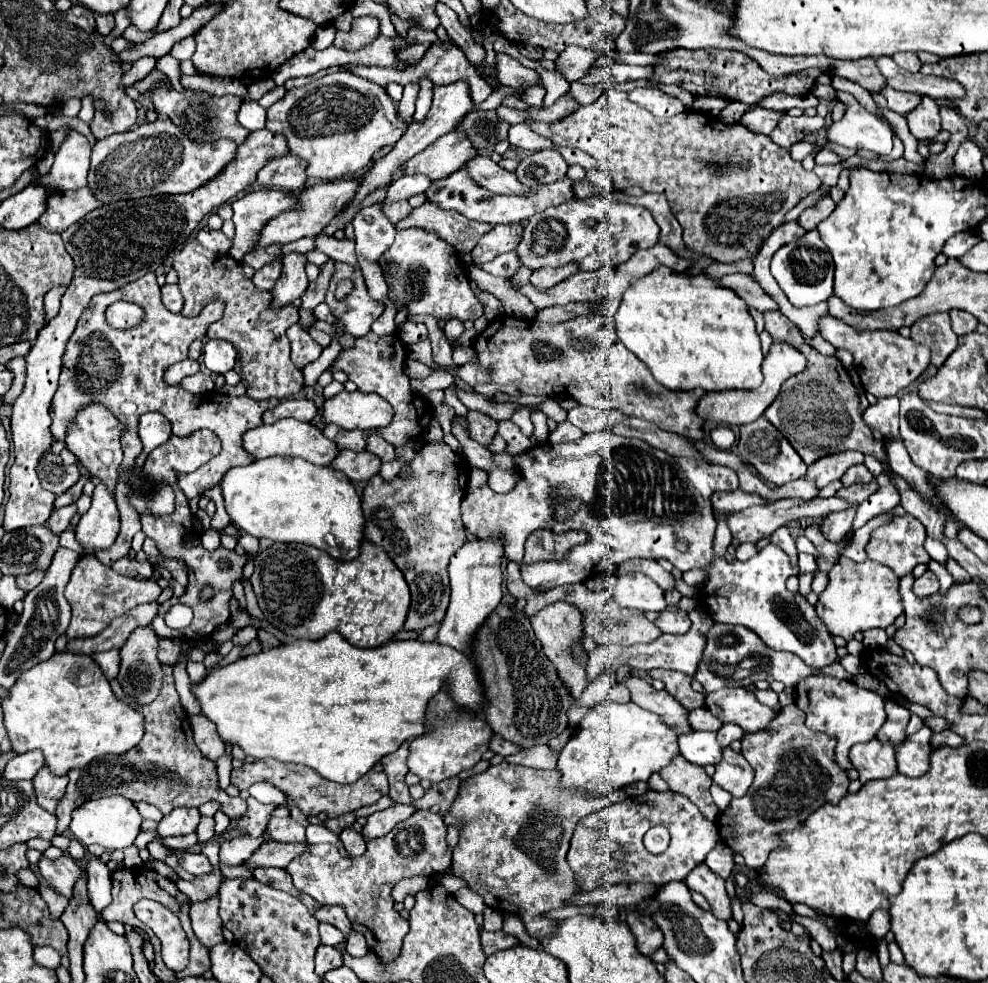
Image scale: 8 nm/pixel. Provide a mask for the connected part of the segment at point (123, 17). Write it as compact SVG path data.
M127 9L117 11L117 13L115 13L115 29L113 29L113 33L110 33L109 36L105 38L105 43L110 46L117 35L123 35L123 31L131 25L129 21L131 21L131 15L127 15Z

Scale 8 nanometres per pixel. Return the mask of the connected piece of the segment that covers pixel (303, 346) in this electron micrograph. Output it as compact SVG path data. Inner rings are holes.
M295 323L287 329L287 337L291 341L291 359L299 369L303 369L307 363L315 361L323 351L323 347L319 343L315 343L311 339L311 335L307 333L307 329L303 329L299 323Z

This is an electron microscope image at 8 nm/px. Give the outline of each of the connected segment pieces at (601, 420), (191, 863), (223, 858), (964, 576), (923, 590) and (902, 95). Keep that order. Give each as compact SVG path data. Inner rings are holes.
M573 407L567 411L567 421L573 423L575 427L579 427L583 433L595 433L595 431L605 431L611 419L623 421L629 415L621 413L621 411L603 411L603 409L595 409L595 407Z
M183 853L183 857L177 861L177 869L185 869L191 875L205 875L211 871L211 863L201 853Z
M235 837L235 839L223 841L219 851L219 861L225 865L239 865L245 859L249 859L249 855L259 845L261 845L261 839L253 839L253 837Z
M951 557L947 559L945 567L947 567L947 571L953 575L953 579L955 579L957 583L965 583L965 581L969 581L969 573L967 573L967 571L965 571L961 565L955 565Z
M925 571L919 579L915 579L913 591L915 591L915 595L919 595L919 597L931 595L931 593L939 591L939 579L935 577L935 573L933 573L933 571Z
M883 87L881 95L887 99L889 109L901 115L907 115L913 107L917 107L917 103L921 101L921 97L917 93L907 93L907 91L897 91L893 87Z

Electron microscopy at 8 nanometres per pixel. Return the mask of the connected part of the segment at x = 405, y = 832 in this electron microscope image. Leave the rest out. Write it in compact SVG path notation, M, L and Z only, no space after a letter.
M429 809L415 811L381 839L369 841L367 851L359 857L343 857L339 847L331 843L309 845L305 853L295 857L285 869L301 893L311 895L321 905L341 905L351 919L353 929L361 933L367 939L369 949L389 965L399 957L403 939L409 933L409 923L395 913L391 889L405 877L433 875L451 867L451 851L445 843L445 833L447 827L441 815L435 815Z

